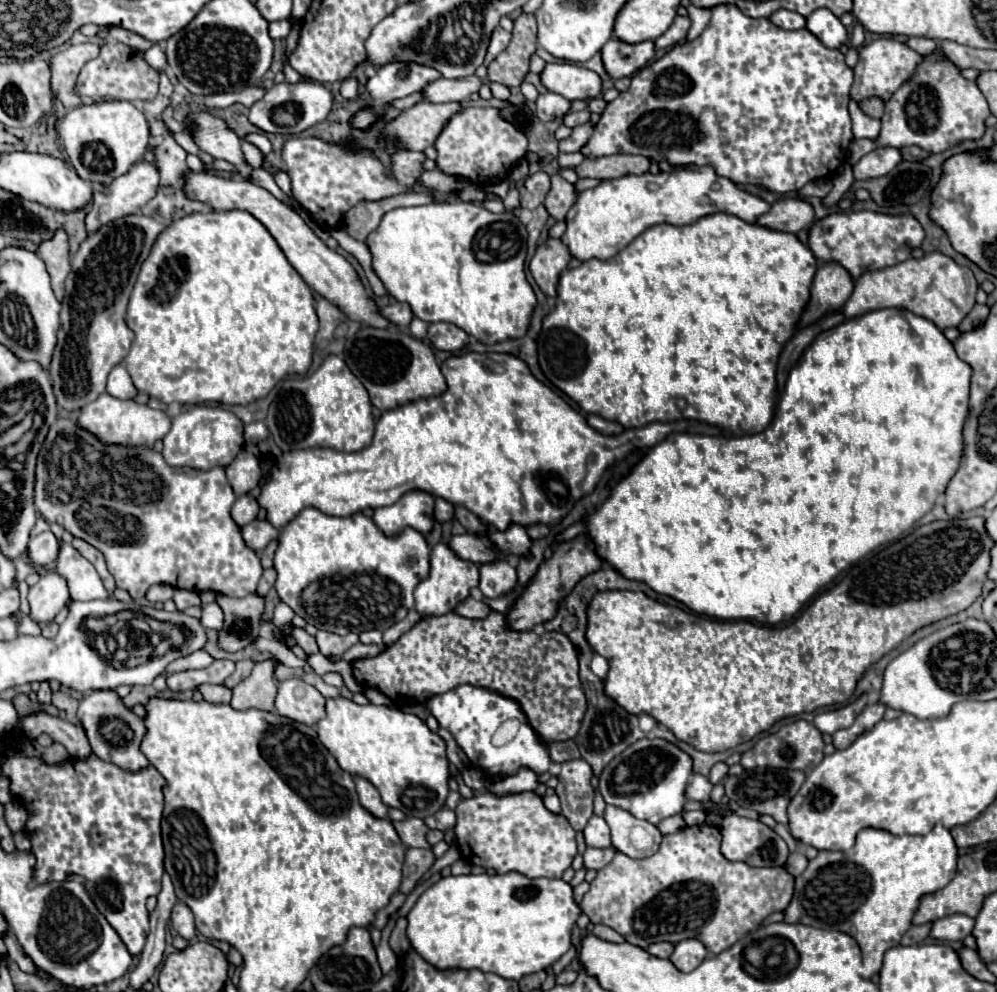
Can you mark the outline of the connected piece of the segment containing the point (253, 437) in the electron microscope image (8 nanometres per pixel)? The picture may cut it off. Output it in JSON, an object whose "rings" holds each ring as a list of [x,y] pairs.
{"rings":[[[253,422],[244,426],[245,442],[258,445],[269,436],[269,431],[264,423]]]}

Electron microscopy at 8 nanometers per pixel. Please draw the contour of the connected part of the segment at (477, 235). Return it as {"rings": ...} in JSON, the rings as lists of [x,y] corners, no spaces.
{"rings":[[[463,201],[401,207],[383,215],[381,225],[369,233],[367,247],[373,255],[373,269],[387,293],[397,301],[407,303],[415,317],[427,323],[453,323],[487,345],[525,335],[537,299],[523,271],[527,231],[513,213],[495,215],[483,205]]]}

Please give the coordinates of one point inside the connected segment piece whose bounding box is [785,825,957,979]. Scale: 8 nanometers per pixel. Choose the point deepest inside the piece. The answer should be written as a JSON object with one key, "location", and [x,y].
{"location":[871,892]}

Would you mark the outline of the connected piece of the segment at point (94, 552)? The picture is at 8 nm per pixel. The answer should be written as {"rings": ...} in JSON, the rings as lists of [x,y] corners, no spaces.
{"rings":[[[73,539],[71,545],[73,545],[73,547],[75,547],[75,549],[77,549],[87,561],[93,563],[93,567],[97,569],[97,573],[99,573],[99,577],[101,577],[105,589],[107,589],[107,591],[113,591],[113,589],[115,589],[115,581],[113,581],[111,573],[107,571],[107,565],[105,565],[105,557],[103,557],[103,553],[101,553],[99,549],[95,549],[93,545],[89,545],[87,541],[83,541],[83,539]]]}

